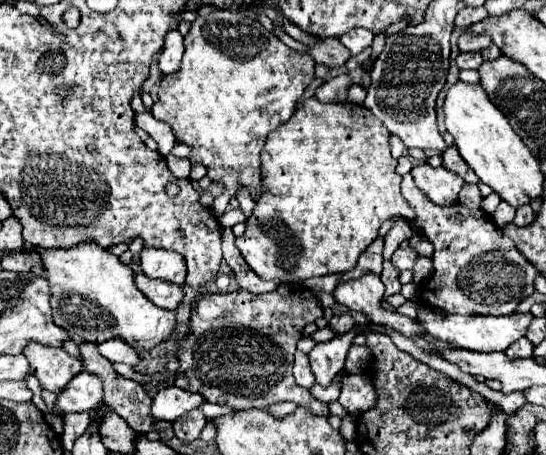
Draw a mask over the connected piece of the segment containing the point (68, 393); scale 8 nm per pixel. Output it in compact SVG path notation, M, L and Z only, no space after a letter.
M80 372L76 374L68 386L64 386L60 390L60 394L56 394L56 408L62 414L68 412L90 412L92 408L96 408L104 398L100 380L88 372Z

